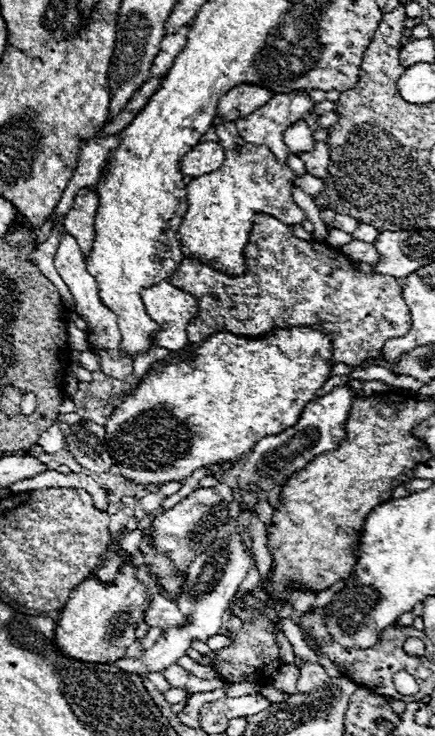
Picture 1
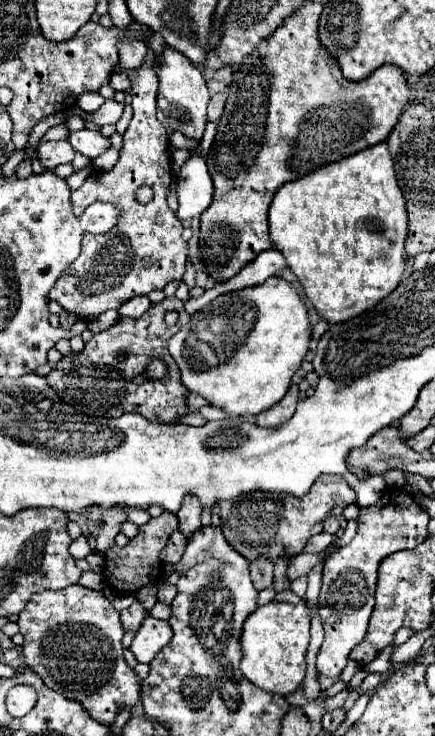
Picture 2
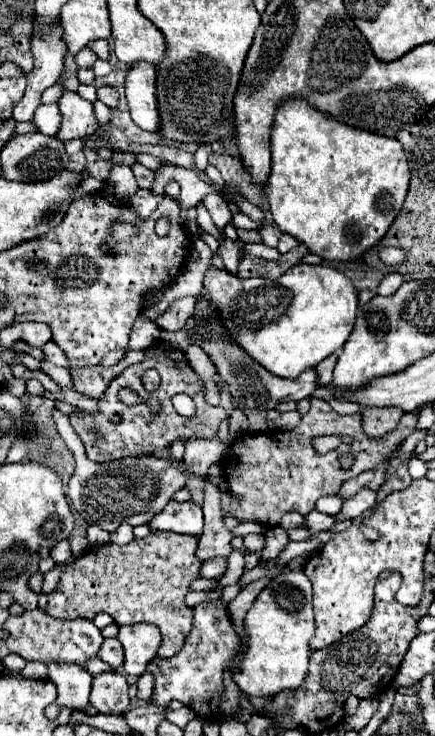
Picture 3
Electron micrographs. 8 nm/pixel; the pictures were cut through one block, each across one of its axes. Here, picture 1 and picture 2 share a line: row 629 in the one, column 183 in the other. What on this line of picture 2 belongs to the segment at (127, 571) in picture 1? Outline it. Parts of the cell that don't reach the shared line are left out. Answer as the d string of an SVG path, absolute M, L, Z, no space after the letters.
M166 48L162 54L162 68L158 70L158 108L166 116L166 122L172 130L180 130L188 140L200 140L204 134L204 126L208 122L206 118L206 104L210 100L206 82L200 74L200 70L180 52Z

